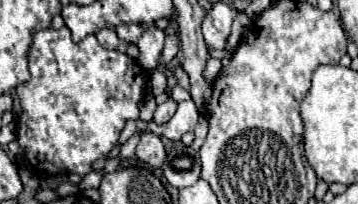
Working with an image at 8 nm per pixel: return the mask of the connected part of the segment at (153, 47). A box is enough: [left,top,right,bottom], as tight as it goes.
[137,25,165,69]

